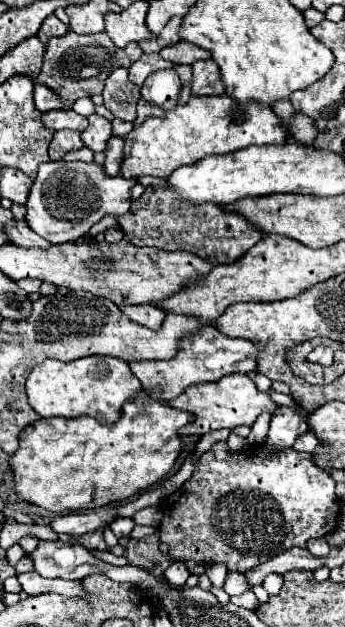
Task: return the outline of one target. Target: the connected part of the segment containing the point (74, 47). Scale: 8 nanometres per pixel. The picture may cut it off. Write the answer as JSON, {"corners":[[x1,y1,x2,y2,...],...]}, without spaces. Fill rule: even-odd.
{"corners":[[69,31,63,37,53,37,45,45,43,67,41,67,37,81,47,85,49,89,53,89,55,93,59,93,63,99,63,107,67,109,79,97,91,97,95,93,101,93,105,79,109,77,109,73,113,69,117,69,117,67,129,69,141,55,143,55,143,51,137,43,129,43,125,49,117,49,105,31,93,33,93,35,77,35,77,33]]}

